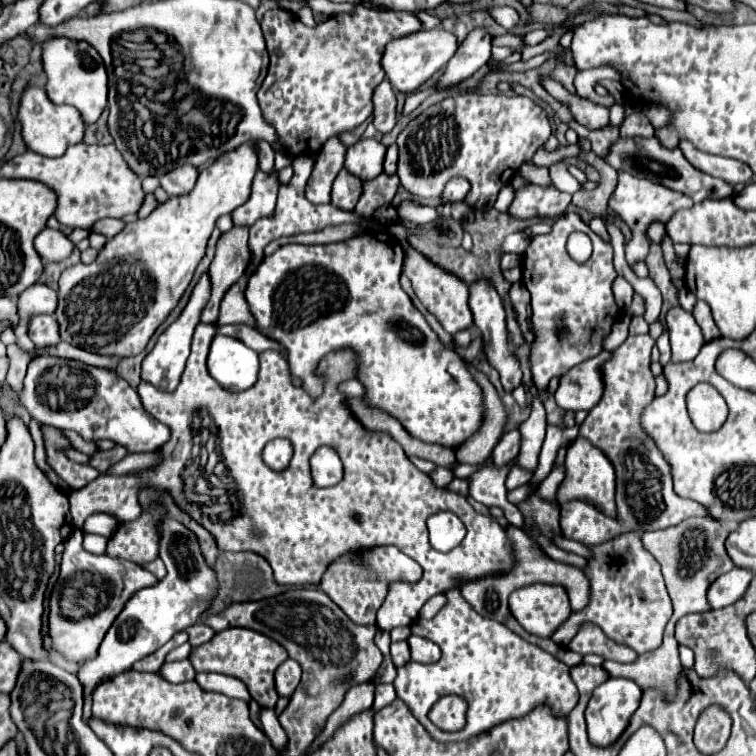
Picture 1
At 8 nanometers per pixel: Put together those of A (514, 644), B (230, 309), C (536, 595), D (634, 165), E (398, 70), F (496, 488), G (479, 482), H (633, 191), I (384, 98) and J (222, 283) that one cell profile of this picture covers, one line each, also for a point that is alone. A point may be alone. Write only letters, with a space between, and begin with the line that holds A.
A
B
C
D
E
F G
H
I
J

